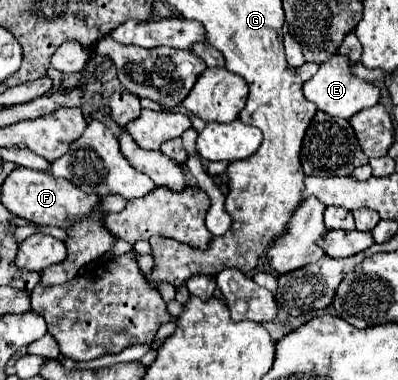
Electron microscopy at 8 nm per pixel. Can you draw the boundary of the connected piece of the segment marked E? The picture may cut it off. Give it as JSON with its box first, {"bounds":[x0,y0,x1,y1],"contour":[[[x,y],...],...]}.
{"bounds":[303,55,379,119],"contour":[[[333,55],[329,61],[319,65],[317,75],[313,75],[305,85],[303,85],[303,95],[313,101],[321,111],[329,113],[331,117],[343,117],[351,119],[355,113],[361,109],[373,107],[379,103],[379,89],[371,83],[361,81],[351,73],[351,63],[345,55]]]}

